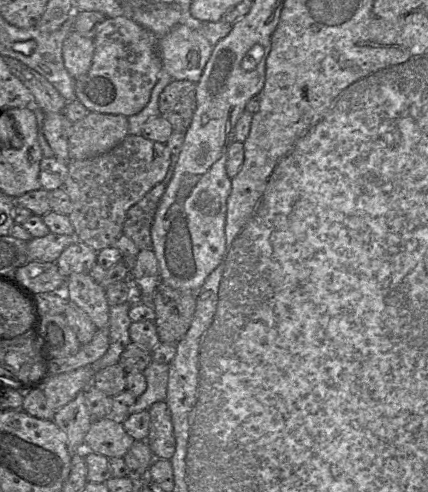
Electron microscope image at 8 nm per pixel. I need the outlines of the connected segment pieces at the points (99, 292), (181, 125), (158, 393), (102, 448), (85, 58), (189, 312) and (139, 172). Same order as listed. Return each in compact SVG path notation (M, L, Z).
M72 273L66 280L64 292L69 301L89 316L97 329L108 326L110 306L105 289L88 273Z
M173 80L159 96L159 117L166 120L174 132L185 133L191 124L197 106L196 84Z
M151 361L143 371L147 387L145 392L137 398L133 406L134 412L148 411L156 402L165 401L167 395L169 364Z
M110 418L94 419L84 439L84 448L104 455L107 458L124 458L135 440L127 434L122 423Z
M72 30L65 39L63 51L64 66L74 79L85 74L92 63L94 43L92 39L81 36Z
M160 281L153 300L160 342L177 344L191 325L195 307L195 292L176 290Z
M128 134L111 150L85 160L70 160L63 188L72 203L68 215L77 241L95 251L113 246L123 234L128 209L155 185L163 181L170 165L171 153L164 143L141 135Z

